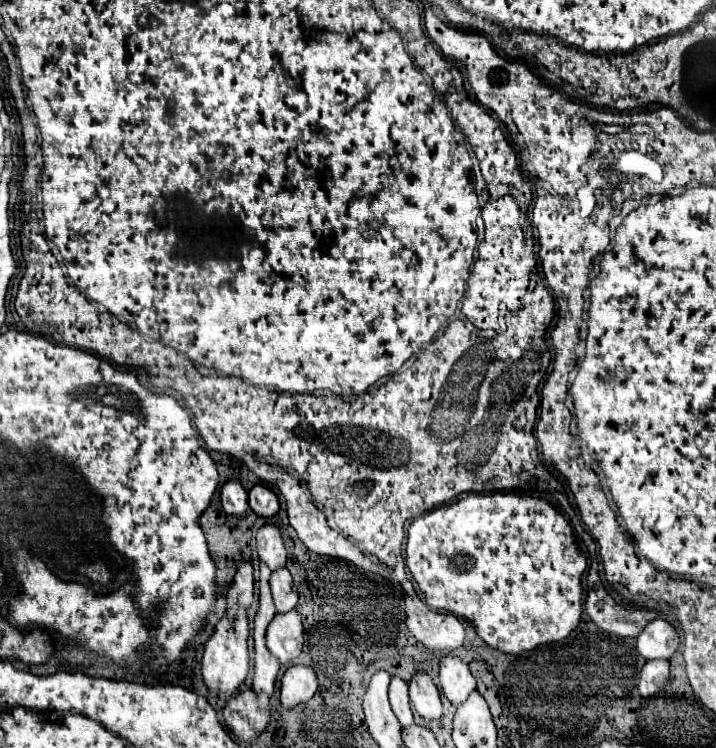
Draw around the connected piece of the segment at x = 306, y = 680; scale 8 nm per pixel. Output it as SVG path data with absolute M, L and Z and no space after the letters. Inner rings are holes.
M291 666L281 678L281 704L287 710L293 710L299 704L305 704L317 692L317 676L311 668Z

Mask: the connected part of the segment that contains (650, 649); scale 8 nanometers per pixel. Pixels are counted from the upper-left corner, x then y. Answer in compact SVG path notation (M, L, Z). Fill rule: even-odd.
M655 618L653 622L649 622L649 626L637 638L637 652L645 660L655 658L669 660L677 648L679 648L679 634L663 618Z

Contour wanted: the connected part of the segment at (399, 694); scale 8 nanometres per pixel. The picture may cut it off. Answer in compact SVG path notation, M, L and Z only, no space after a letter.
M391 678L391 686L389 686L389 700L391 700L391 708L397 716L397 720L401 722L403 728L413 726L413 714L411 714L411 706L409 706L409 694L407 694L407 684L401 678Z

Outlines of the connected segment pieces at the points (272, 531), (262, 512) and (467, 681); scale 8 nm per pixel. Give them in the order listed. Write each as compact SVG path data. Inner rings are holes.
M265 524L257 530L257 554L263 564L269 566L271 572L285 568L287 550L281 540L281 532L273 524Z
M261 484L249 490L249 506L261 518L273 518L279 512L279 500L275 492L271 492L267 486Z
M447 654L441 658L439 680L445 698L453 706L463 704L469 698L469 694L475 690L475 678L471 676L467 664L455 654Z

